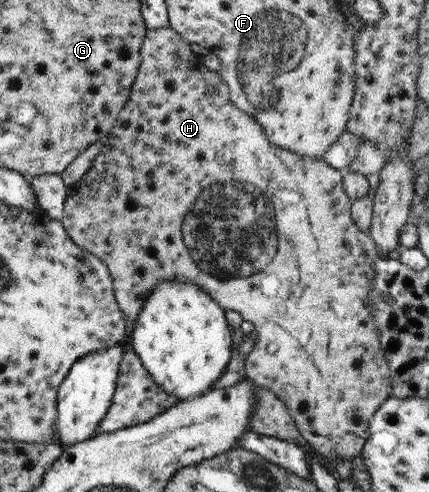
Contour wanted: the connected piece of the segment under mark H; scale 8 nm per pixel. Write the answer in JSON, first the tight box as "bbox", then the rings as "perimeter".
{"bbox":[59,26,391,466],"perimeter":[[[168,26],[147,29],[140,45],[139,54],[141,62],[137,69],[136,78],[134,78],[134,82],[132,83],[129,98],[114,120],[114,125],[110,128],[108,136],[104,138],[105,141],[100,152],[98,152],[93,159],[90,169],[88,169],[77,182],[74,182],[66,189],[63,215],[59,220],[62,224],[62,228],[64,228],[64,232],[66,232],[66,235],[72,242],[74,242],[74,245],[80,246],[82,249],[85,249],[88,253],[95,255],[98,259],[101,259],[104,262],[104,265],[111,275],[110,279],[114,299],[116,300],[118,307],[120,307],[120,311],[122,311],[124,319],[126,319],[126,323],[128,323],[130,329],[134,327],[136,317],[138,317],[138,313],[142,311],[144,299],[150,295],[150,291],[152,291],[156,285],[160,285],[160,281],[162,281],[162,283],[164,283],[164,281],[186,281],[186,283],[192,283],[192,285],[196,285],[200,291],[204,291],[204,293],[206,293],[206,295],[208,295],[208,297],[210,297],[214,303],[217,303],[223,310],[238,312],[244,321],[250,321],[254,327],[256,340],[253,343],[254,347],[252,347],[252,351],[250,351],[249,355],[244,359],[243,369],[245,371],[245,377],[252,380],[256,386],[270,390],[278,399],[280,399],[280,401],[282,401],[282,403],[284,403],[287,410],[290,412],[290,417],[295,421],[298,433],[300,437],[302,437],[305,447],[311,450],[314,455],[322,457],[326,465],[334,466],[336,459],[344,459],[344,461],[351,462],[354,457],[361,455],[363,443],[368,437],[367,427],[370,417],[372,417],[372,414],[378,409],[378,406],[390,397],[391,385],[390,367],[388,367],[388,363],[384,362],[384,353],[382,352],[382,349],[380,349],[380,343],[378,343],[378,331],[376,330],[376,327],[374,327],[374,319],[372,319],[372,303],[370,302],[370,297],[373,292],[372,280],[374,280],[374,260],[380,256],[369,233],[360,231],[360,229],[358,229],[352,222],[349,213],[349,197],[344,193],[344,188],[342,188],[342,170],[330,167],[330,165],[324,163],[324,160],[322,159],[318,160],[316,158],[312,159],[306,156],[298,156],[298,154],[291,153],[288,149],[279,149],[278,147],[271,145],[265,137],[263,128],[260,128],[260,125],[256,123],[256,120],[245,115],[230,102],[228,87],[222,82],[222,78],[219,77],[219,74],[210,71],[208,68],[204,68],[201,62],[201,57],[192,52],[188,43],[178,35],[178,32],[175,32]]]}

